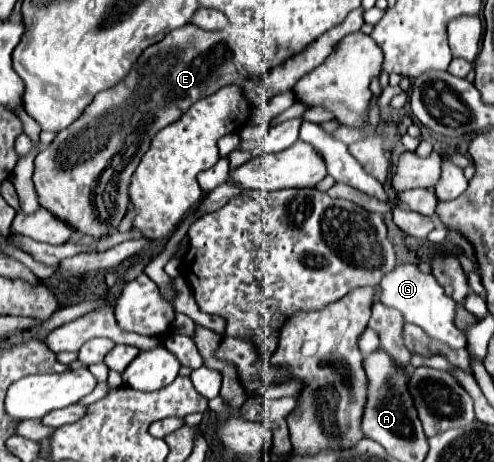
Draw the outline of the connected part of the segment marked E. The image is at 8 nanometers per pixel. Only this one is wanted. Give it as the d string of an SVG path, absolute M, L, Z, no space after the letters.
M188 24L168 32L164 40L148 46L140 54L130 74L116 88L96 94L96 98L84 110L84 114L74 124L58 132L54 142L36 156L32 182L40 206L56 214L60 220L68 222L80 234L100 238L116 230L130 204L128 198L130 178L136 166L140 164L140 158L148 152L152 138L164 126L176 122L200 98L210 96L222 86L236 84L244 78L248 78L248 72L242 64L242 56L238 54L236 44L230 40L226 30L202 30L200 26Z

